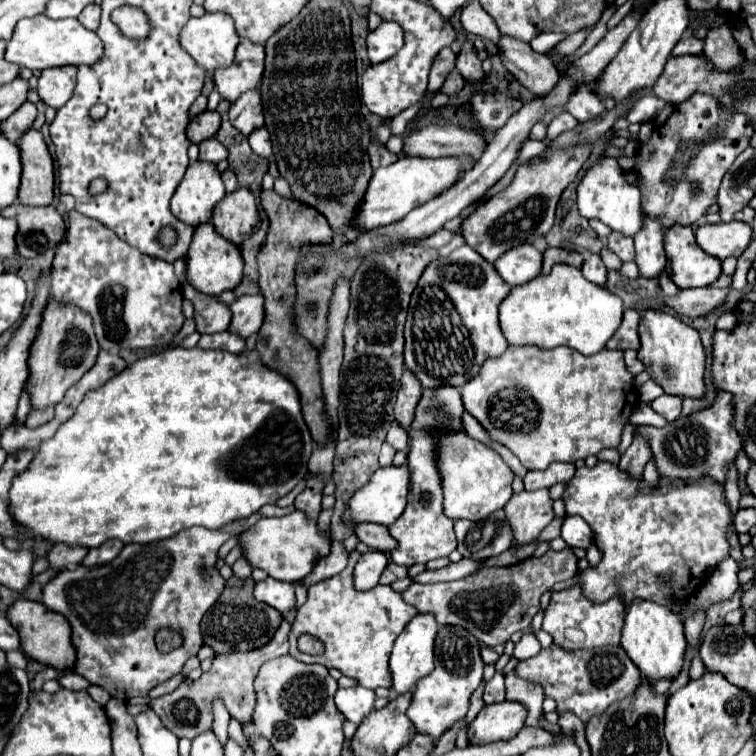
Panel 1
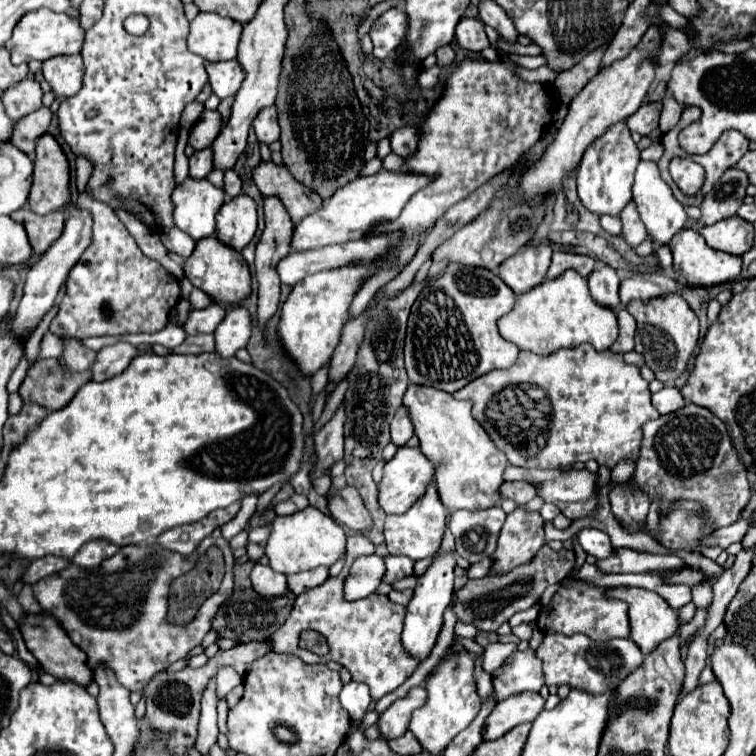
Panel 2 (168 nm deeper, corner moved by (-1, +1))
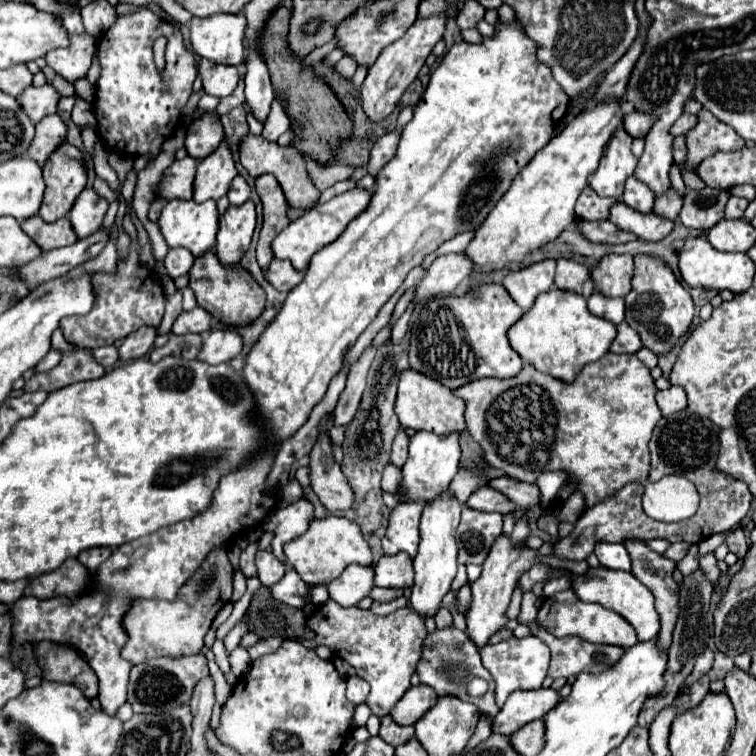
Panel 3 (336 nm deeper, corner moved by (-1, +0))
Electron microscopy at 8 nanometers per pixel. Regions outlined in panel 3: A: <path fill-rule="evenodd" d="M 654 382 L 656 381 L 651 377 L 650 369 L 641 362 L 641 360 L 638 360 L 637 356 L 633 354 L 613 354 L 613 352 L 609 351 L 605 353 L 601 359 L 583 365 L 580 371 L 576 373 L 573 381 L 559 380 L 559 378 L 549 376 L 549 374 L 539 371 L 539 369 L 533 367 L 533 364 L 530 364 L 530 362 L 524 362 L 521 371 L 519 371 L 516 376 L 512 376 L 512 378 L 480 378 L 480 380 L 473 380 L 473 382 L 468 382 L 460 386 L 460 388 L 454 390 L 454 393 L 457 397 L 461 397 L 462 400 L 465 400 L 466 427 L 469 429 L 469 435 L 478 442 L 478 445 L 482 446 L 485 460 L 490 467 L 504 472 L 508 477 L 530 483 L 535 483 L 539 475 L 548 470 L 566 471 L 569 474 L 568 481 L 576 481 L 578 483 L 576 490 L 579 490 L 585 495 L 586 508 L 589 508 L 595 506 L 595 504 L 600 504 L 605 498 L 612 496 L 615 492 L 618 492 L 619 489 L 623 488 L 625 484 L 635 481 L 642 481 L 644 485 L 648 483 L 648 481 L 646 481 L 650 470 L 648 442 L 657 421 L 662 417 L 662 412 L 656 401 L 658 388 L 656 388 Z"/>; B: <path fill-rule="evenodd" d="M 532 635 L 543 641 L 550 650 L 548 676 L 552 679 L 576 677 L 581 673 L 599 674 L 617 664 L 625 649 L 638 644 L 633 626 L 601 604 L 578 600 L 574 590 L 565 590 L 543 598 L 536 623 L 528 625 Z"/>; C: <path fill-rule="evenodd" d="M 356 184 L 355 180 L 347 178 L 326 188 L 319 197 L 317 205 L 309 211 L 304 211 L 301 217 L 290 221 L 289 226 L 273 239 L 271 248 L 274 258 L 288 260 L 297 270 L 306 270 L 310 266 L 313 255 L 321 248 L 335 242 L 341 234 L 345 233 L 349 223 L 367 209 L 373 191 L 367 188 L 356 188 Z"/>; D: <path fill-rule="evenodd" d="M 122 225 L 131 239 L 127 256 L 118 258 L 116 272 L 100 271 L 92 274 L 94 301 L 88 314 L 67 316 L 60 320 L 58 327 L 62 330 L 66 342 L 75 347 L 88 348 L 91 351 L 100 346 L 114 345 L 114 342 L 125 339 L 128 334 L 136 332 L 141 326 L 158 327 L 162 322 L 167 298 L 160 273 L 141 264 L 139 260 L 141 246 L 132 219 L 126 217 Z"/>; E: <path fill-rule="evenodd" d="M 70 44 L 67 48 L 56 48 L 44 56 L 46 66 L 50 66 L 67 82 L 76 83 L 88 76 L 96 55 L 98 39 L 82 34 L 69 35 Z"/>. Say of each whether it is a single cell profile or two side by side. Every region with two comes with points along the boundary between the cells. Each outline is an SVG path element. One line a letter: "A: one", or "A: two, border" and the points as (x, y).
A: one
B: two, border (536, 623), (556, 637), (577, 635), (591, 642), (620, 645), (626, 648)
C: two, border (354, 187), (336, 194), (318, 203)
D: one
E: one

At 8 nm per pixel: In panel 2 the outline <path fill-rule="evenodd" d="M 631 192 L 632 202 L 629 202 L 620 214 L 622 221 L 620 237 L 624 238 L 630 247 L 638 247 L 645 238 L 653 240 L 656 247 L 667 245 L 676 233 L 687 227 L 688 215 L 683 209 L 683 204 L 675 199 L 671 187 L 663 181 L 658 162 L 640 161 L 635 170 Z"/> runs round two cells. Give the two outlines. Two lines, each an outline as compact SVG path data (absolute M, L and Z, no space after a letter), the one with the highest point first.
M641 160L631 187L632 202L637 205L639 215L647 228L648 238L653 240L656 247L667 245L676 233L687 227L688 215L682 203L675 199L671 187L663 181L658 162Z
M629 202L623 208L620 219L622 221L622 233L620 233L620 237L624 238L630 247L636 248L645 238L648 238L647 228L643 224L637 205L634 202Z

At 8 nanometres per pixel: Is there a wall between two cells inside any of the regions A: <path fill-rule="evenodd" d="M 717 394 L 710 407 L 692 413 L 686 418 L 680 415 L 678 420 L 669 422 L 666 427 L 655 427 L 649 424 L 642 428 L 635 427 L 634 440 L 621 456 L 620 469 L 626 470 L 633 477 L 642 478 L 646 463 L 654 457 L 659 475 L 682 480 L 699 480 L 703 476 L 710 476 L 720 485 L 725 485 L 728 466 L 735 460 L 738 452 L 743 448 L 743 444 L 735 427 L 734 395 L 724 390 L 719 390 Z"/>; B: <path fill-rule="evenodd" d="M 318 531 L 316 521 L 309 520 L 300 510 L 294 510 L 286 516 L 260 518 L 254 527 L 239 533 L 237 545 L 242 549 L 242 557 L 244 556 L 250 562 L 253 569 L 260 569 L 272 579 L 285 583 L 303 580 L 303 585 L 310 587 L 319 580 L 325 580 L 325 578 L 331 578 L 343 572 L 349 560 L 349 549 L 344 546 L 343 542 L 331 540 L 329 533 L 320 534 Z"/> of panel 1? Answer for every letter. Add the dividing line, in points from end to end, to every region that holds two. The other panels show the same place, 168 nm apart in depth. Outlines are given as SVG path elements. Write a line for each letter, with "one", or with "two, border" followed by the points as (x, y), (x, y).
A: two, border (635, 431), (638, 431), (645, 437), (652, 456)
B: two, border (331, 540), (328, 545), (328, 552), (315, 562), (311, 572), (302, 579)

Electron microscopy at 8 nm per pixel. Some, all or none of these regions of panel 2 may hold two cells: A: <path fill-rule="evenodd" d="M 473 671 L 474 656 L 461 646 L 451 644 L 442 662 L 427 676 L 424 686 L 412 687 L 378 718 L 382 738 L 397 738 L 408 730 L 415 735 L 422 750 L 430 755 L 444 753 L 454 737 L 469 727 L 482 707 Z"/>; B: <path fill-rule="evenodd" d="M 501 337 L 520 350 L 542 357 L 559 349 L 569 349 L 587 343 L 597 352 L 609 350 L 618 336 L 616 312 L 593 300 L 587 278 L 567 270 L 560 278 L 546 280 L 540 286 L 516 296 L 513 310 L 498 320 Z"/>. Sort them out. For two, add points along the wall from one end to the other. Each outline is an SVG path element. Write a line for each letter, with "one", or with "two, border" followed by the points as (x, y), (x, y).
A: two, border (424, 686), (427, 694), (426, 701), (411, 714), (408, 729)
B: one

